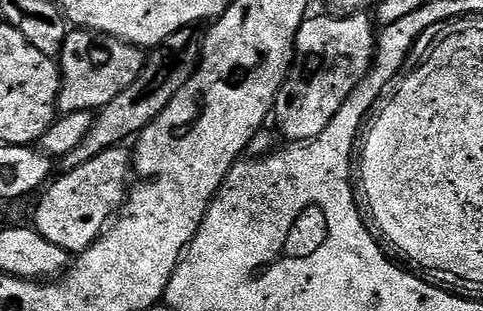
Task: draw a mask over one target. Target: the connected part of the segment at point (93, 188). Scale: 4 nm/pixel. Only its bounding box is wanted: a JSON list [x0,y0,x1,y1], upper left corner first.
[35,146,131,253]

